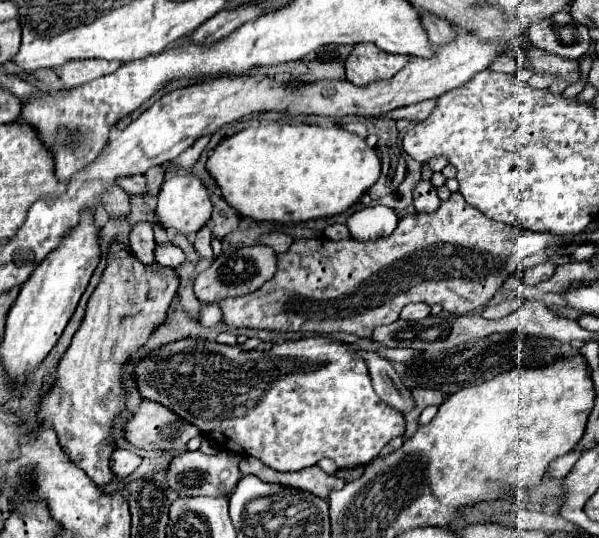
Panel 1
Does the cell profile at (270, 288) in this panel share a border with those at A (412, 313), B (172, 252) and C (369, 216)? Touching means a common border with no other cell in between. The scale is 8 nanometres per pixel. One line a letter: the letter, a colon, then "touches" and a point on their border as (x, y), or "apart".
A: touches (413, 302)
B: apart
C: touches (379, 238)

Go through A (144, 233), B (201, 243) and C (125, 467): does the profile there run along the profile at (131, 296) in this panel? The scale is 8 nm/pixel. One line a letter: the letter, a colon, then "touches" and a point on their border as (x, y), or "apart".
A: touches (139, 260)
B: apart
C: touches (109, 466)

